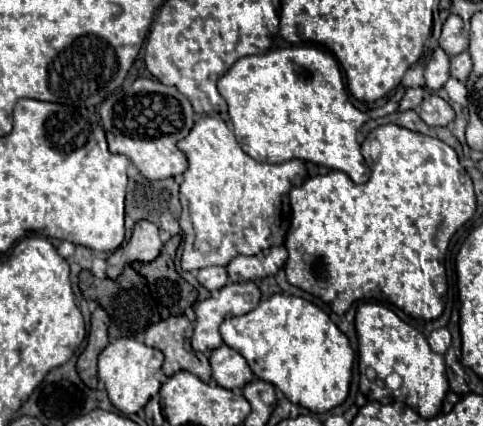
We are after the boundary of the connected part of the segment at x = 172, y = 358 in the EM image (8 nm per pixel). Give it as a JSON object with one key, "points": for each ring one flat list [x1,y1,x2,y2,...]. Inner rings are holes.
{"points":[[184,315,168,317,166,321,150,325,146,329,146,345,156,347,164,353,162,371,168,377,178,371,190,371,208,383,210,367,206,367,206,363,202,363,196,357,196,353,188,347,188,341,186,341,188,327,190,327,190,321]]}

